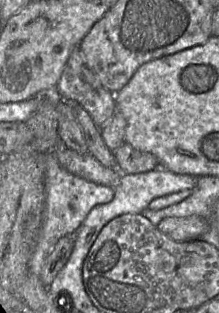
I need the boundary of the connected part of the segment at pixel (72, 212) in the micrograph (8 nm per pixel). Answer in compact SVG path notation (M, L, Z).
M53 153L43 156L45 185L45 211L38 243L29 261L29 273L39 277L44 260L54 244L63 236L75 234L77 229L97 205L113 200L114 189L75 176L60 166Z

